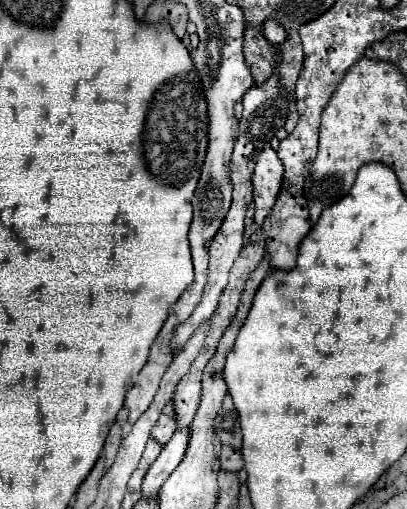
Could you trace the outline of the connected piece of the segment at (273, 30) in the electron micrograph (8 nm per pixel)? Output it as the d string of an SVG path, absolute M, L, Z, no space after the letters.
M269 20L269 22L265 22L265 26L263 26L263 34L269 38L269 41L274 44L281 44L283 40L285 40L285 30L283 30L283 26L281 24L277 24L277 22L273 22L273 20Z

